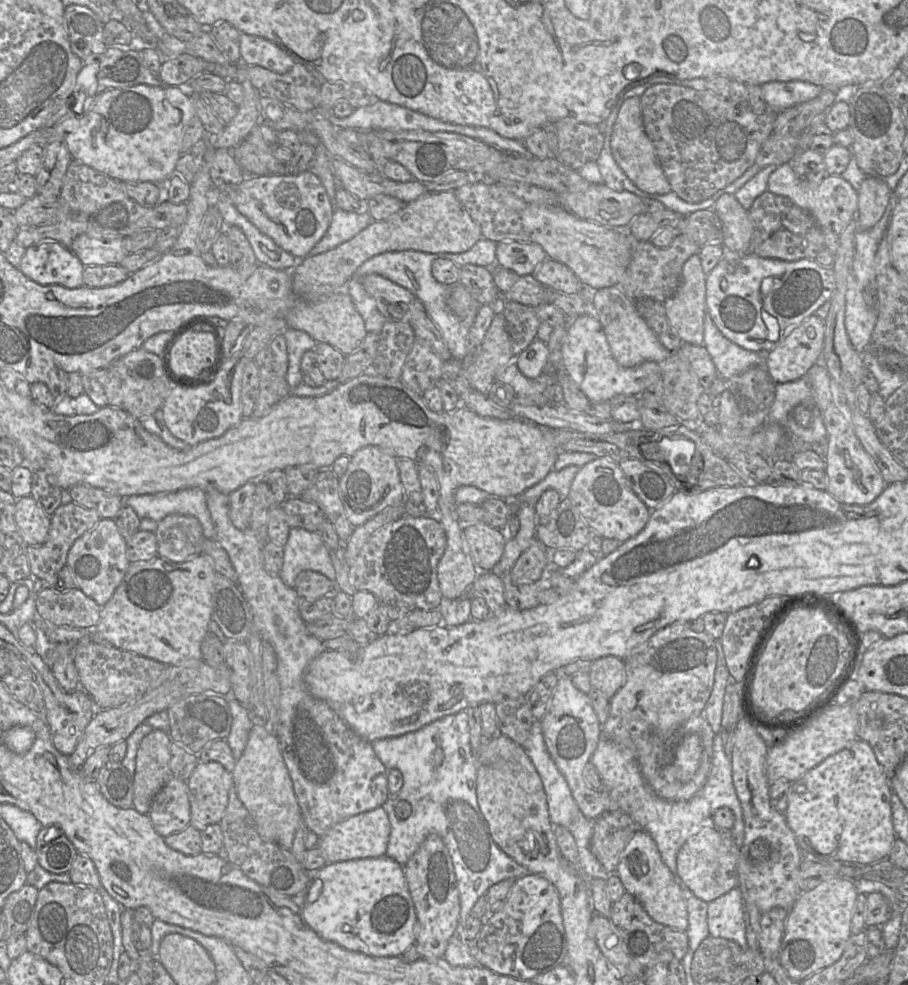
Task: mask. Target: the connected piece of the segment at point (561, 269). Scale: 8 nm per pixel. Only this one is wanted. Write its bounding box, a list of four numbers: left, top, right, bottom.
[531,259,582,294]

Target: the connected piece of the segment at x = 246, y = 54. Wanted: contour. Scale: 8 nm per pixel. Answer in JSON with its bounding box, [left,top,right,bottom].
[241,33,295,73]

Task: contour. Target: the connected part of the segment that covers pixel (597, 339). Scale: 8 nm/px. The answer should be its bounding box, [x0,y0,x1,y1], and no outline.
[561,312,659,402]

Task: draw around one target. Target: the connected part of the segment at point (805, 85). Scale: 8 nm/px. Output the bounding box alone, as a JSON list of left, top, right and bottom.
[761,80,822,113]

